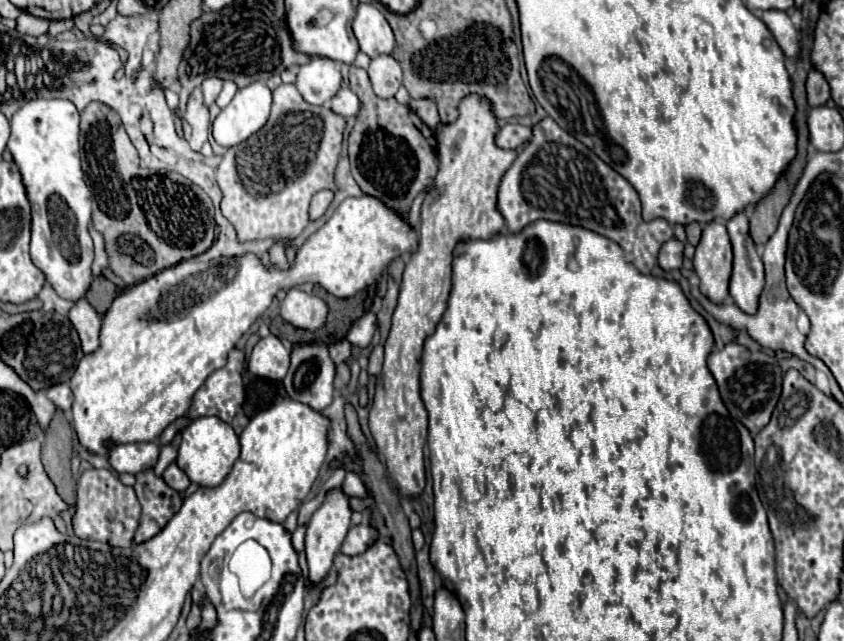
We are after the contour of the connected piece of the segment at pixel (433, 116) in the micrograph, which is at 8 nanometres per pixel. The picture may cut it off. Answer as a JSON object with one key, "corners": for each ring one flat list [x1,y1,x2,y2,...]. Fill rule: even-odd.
{"corners":[[410,99,410,107,432,127,438,129,440,127,440,117,438,117,438,109,436,105,420,105,420,99]]}

